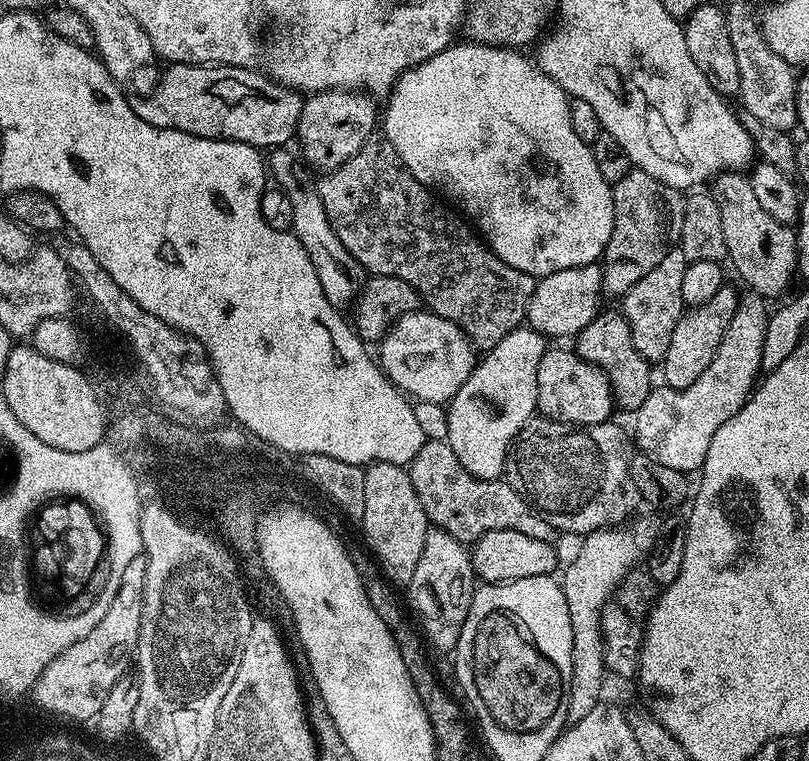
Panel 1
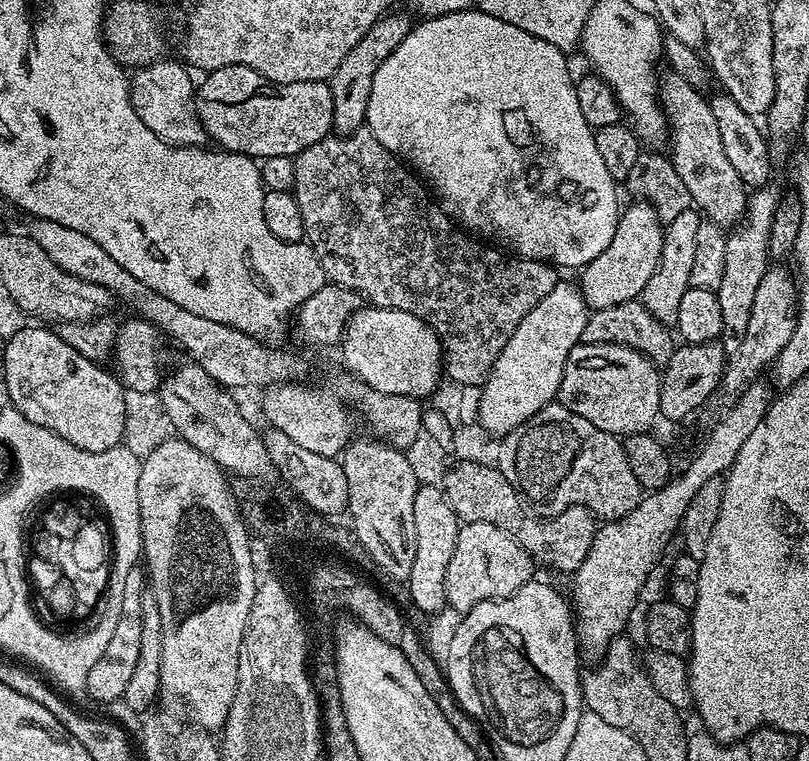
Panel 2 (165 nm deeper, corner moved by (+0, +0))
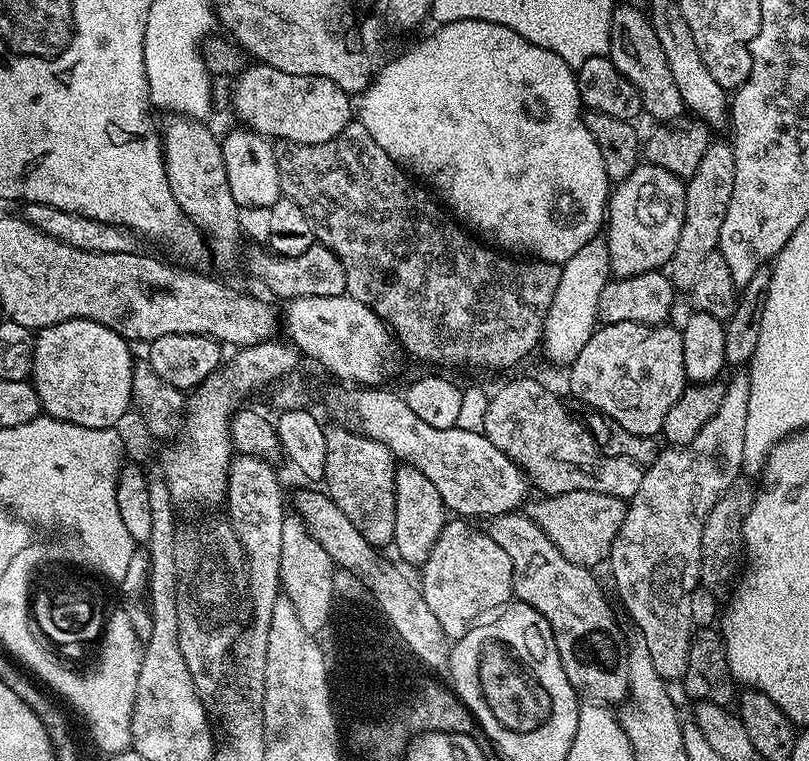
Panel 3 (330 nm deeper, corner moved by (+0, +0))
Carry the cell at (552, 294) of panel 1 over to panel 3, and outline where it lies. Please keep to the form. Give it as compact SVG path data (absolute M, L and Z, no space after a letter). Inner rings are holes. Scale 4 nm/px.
M641 162L630 178L619 181L611 189L606 209L606 239L613 277L654 272L672 261L686 218L685 187L685 181L670 170Z

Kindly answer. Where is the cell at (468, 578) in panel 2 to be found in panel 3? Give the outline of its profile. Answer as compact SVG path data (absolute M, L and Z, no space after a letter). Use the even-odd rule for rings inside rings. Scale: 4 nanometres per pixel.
M464 518L449 519L444 525L442 534L438 534L438 542L434 542L430 557L420 570L422 572L420 589L423 598L452 642L462 639L468 633L468 629L473 627L474 622L479 621L485 614L503 609L513 599L510 554L506 554L483 527L475 528L472 524L475 523Z

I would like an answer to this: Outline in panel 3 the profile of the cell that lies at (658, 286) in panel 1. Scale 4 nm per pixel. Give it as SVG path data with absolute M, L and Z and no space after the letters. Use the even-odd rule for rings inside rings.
M709 143L706 154L702 154L702 162L698 162L698 170L693 176L687 177L684 193L686 218L682 234L678 234L678 246L674 246L672 261L666 265L666 275L671 280L673 288L688 294L698 278L702 261L720 246L722 218L726 218L730 194L734 194L734 154L731 143Z

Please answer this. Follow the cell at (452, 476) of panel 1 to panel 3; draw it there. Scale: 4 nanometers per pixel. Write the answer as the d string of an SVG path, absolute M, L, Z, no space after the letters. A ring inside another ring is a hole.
M574 490L540 499L544 500L527 505L526 515L541 527L570 562L597 566L611 557L614 538L618 538L618 530L622 530L622 522L628 513L625 501L614 494L598 494L594 490Z

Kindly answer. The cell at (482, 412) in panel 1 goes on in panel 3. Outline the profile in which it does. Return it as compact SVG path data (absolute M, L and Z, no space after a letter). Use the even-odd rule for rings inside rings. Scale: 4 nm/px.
M604 238L586 242L586 246L582 246L574 258L562 265L558 290L554 290L554 302L550 302L550 310L544 319L542 352L544 348L550 363L570 366L574 358L582 354L582 346L590 342L598 327L598 294L602 294L608 285L611 271L610 250L608 241Z

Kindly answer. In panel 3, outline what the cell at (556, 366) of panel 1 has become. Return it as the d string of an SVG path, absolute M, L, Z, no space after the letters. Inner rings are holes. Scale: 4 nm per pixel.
M623 320L622 322L614 322L613 324L605 324L603 326L597 327L596 332L590 338L590 342L586 342L586 346L582 346L582 354L578 354L578 358L574 358L574 362L567 369L569 390L572 391L573 394L576 395L582 403L588 404L584 406L587 406L589 409L591 409L591 411L600 412L604 416L609 416L610 419L616 420L618 422L618 426L622 426L622 430L630 430L630 434L638 434L639 436L651 436L653 438L659 437L664 431L666 414L670 414L670 406L674 406L674 402L678 402L678 398L684 392L686 381L688 380L688 375L686 374L686 370L684 369L684 359L682 358L682 334L680 333L679 327L674 326L674 328L671 328L670 325L671 323L668 322L662 324L639 324L638 322L634 322L633 320Z

